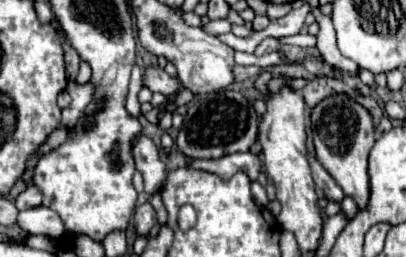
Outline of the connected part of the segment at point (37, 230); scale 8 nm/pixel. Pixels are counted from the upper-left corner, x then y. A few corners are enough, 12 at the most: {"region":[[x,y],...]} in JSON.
{"region":[[44,206],[18,214],[18,226],[30,234],[64,236],[56,212]]}

